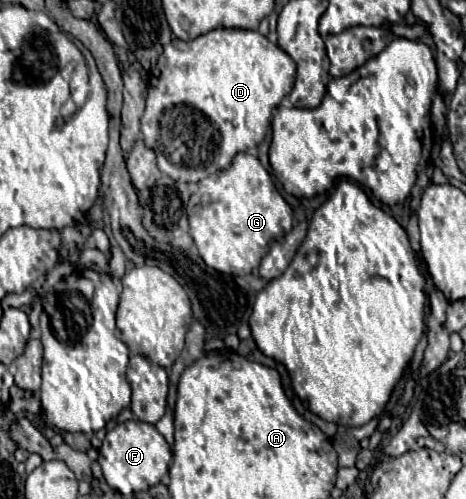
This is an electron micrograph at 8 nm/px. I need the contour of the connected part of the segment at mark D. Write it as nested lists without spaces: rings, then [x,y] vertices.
[[[215,28],[187,42],[173,38],[159,56],[149,80],[147,108],[141,118],[143,142],[157,154],[157,166],[163,174],[177,182],[199,182],[225,170],[237,152],[245,152],[263,142],[273,110],[291,92],[293,82],[293,58],[257,30]]]

